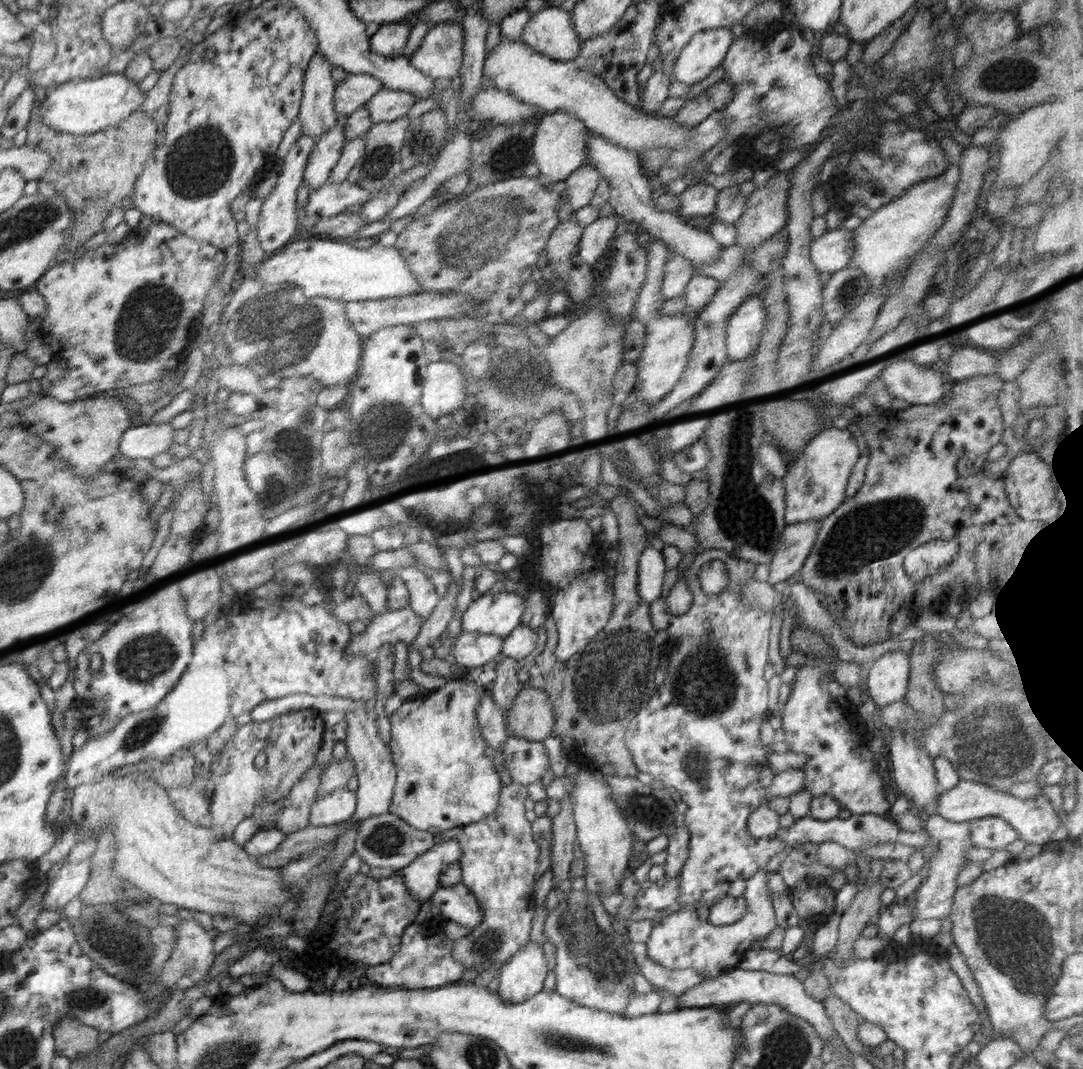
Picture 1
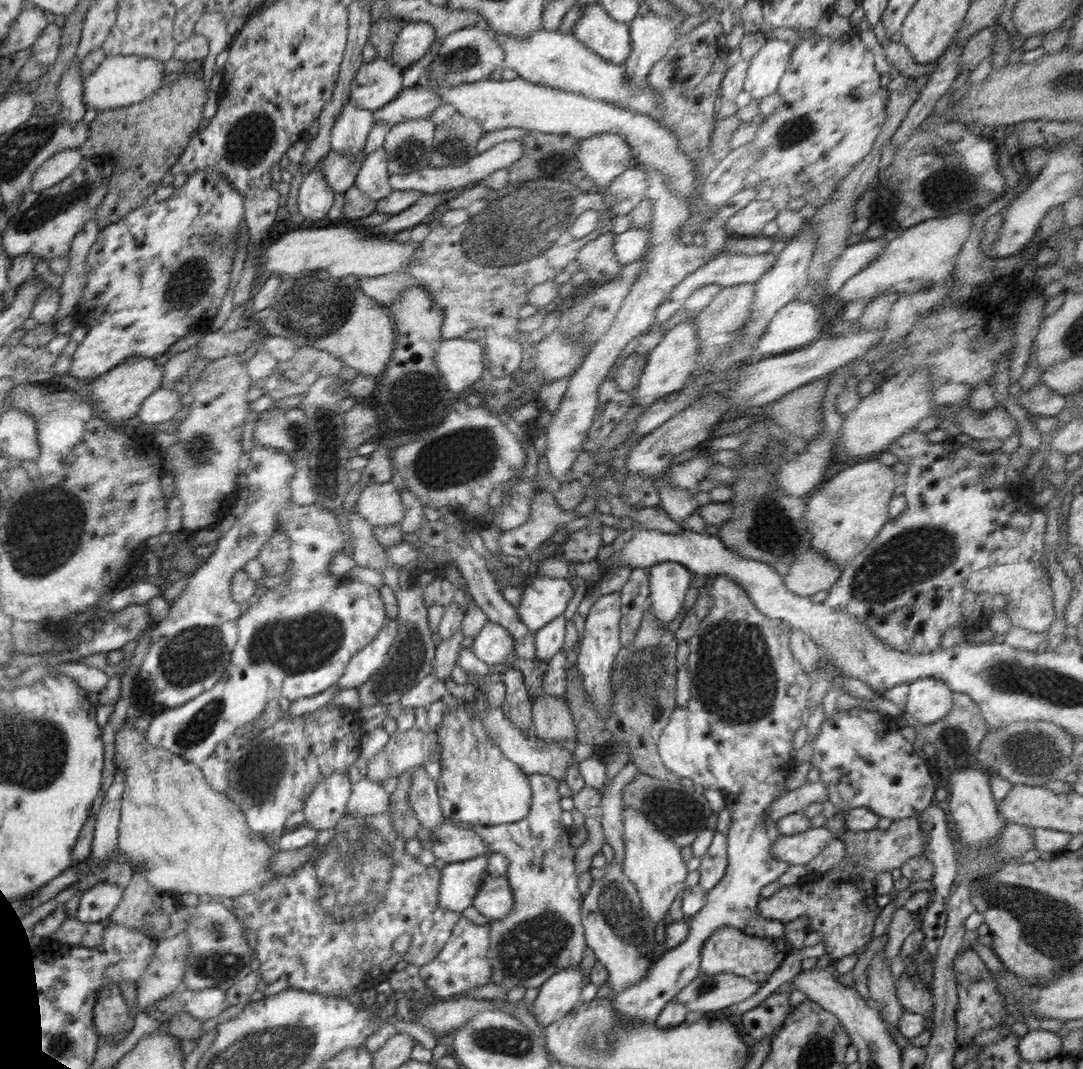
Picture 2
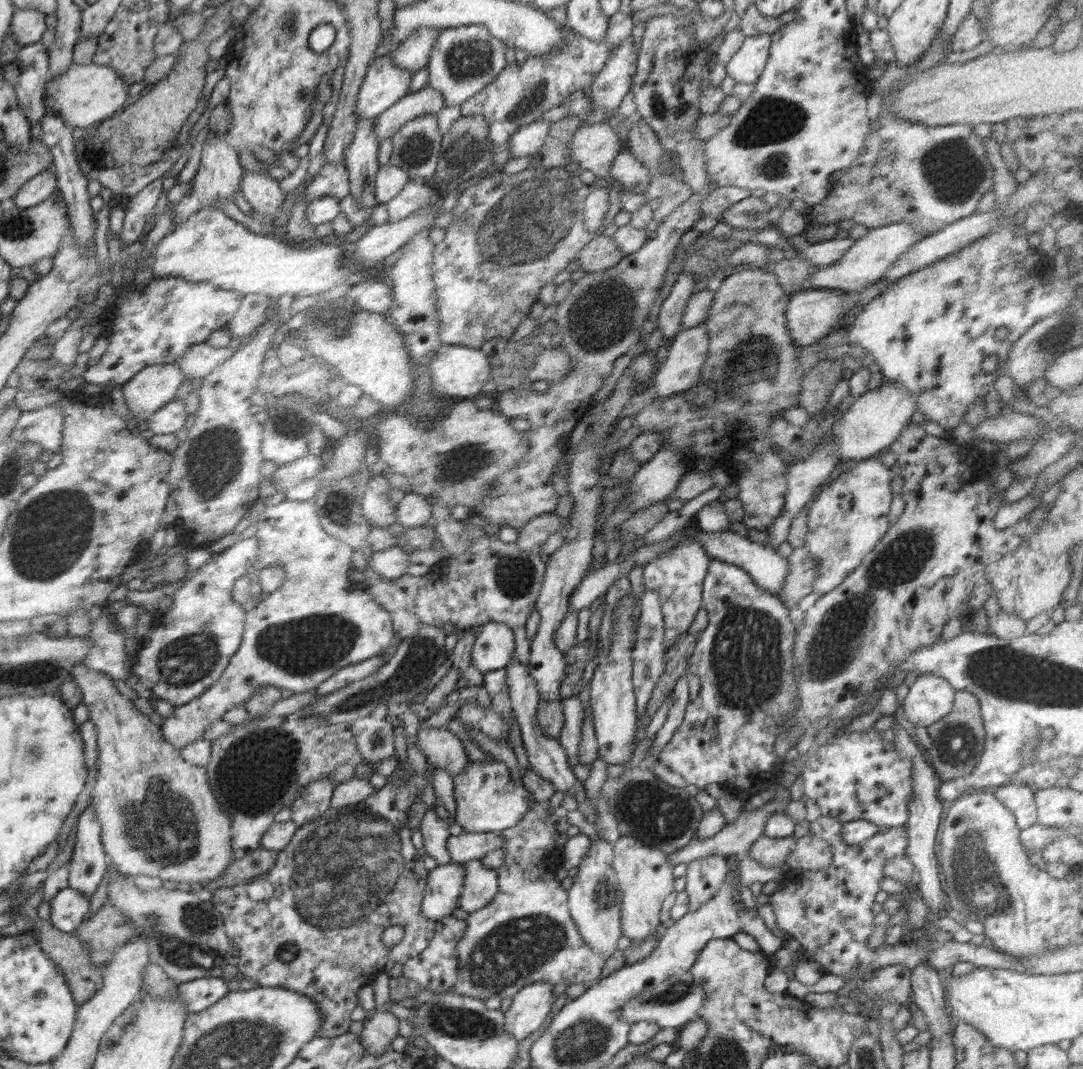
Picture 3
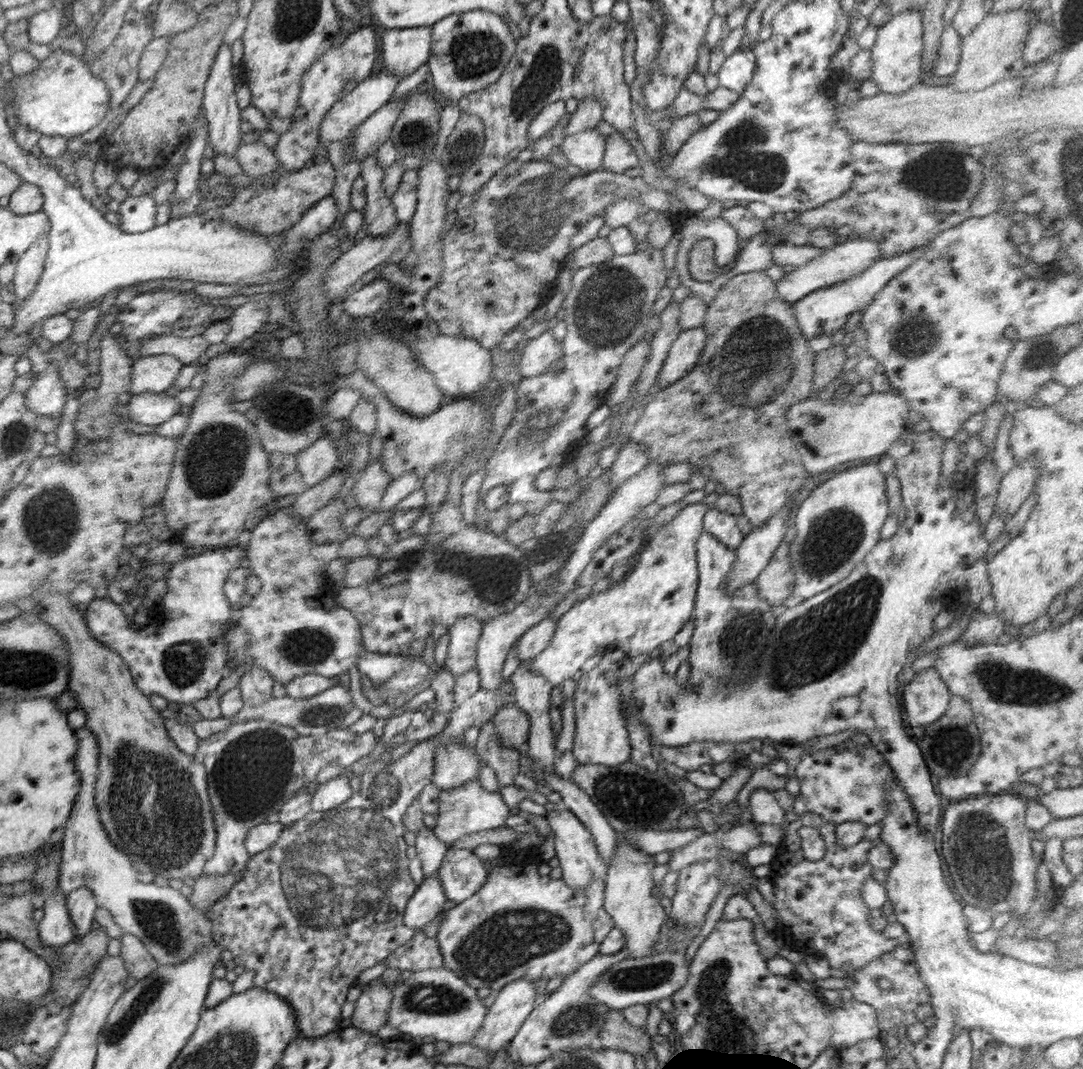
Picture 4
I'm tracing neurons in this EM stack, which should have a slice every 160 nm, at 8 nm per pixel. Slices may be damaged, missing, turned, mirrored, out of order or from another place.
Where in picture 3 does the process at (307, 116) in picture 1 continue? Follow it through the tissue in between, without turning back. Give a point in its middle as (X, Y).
(361, 159)

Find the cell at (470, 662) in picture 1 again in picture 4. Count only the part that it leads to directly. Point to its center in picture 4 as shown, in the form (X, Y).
(464, 635)

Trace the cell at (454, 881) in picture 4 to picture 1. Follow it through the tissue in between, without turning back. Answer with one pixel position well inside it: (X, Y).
(458, 904)

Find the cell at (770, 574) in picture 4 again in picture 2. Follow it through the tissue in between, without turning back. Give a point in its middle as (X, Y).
(812, 573)

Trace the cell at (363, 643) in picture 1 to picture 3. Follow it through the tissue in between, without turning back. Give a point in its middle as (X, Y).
(342, 678)

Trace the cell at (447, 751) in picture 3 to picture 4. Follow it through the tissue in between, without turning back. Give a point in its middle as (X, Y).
(456, 764)

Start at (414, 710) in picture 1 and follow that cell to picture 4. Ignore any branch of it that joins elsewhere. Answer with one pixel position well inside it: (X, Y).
(467, 809)

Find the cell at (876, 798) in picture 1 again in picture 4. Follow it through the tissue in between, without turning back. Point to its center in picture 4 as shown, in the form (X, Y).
(842, 785)

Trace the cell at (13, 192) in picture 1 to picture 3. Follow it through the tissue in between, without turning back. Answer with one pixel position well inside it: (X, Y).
(38, 190)

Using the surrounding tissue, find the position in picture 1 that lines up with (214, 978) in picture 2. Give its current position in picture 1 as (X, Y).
(166, 980)

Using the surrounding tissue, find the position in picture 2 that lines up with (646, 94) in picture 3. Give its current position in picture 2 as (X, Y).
(658, 109)

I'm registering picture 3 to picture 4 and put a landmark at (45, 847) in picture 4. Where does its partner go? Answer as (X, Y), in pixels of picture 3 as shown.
(39, 849)

